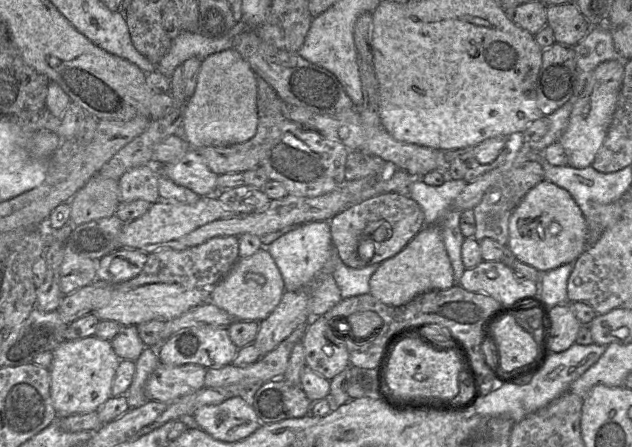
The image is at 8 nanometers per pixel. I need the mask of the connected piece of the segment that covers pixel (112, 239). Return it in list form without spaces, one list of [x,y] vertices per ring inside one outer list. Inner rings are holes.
[[[117,215],[76,226],[65,242],[79,255],[99,260],[121,248],[120,235],[124,222]]]

